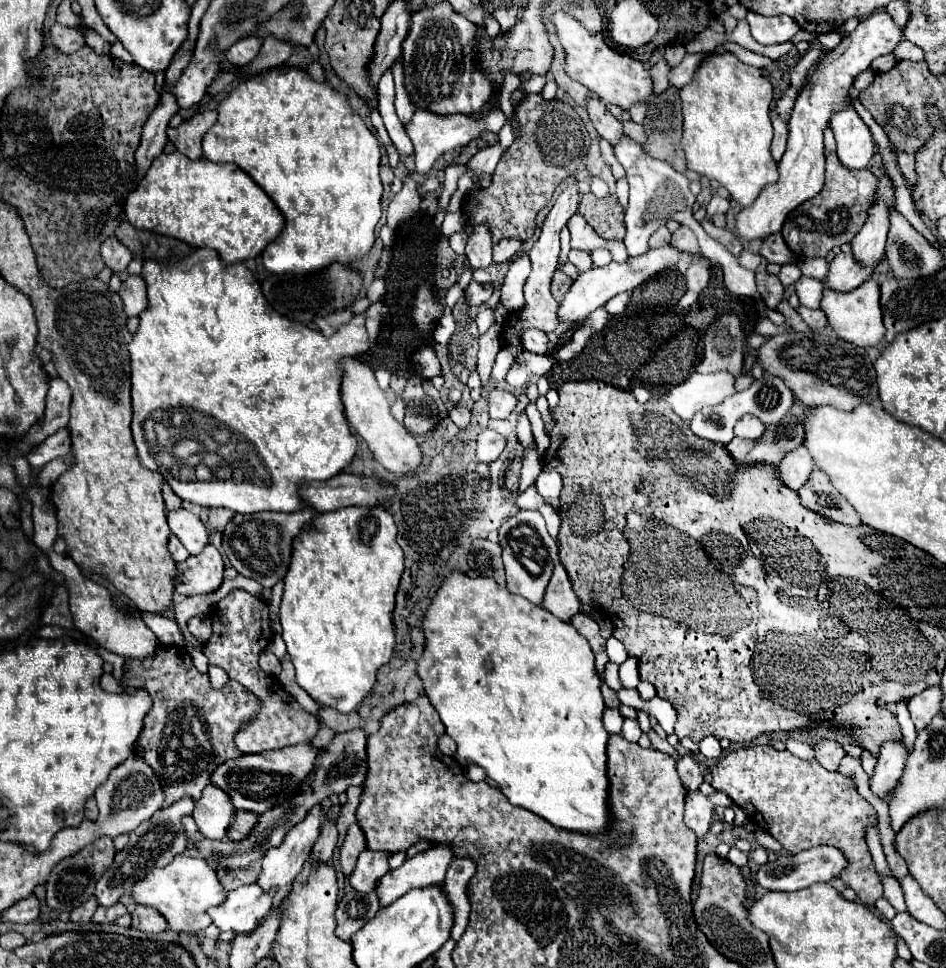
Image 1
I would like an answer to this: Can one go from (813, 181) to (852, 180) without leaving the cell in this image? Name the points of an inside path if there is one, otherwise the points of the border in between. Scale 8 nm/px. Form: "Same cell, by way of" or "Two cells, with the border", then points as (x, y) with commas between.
Two cells, with the border (782, 232), (789, 213), (801, 203), (807, 201), (807, 199), (812, 199), (815, 195), (818, 195), (823, 188), (826, 165), (824, 130), (829, 126)

